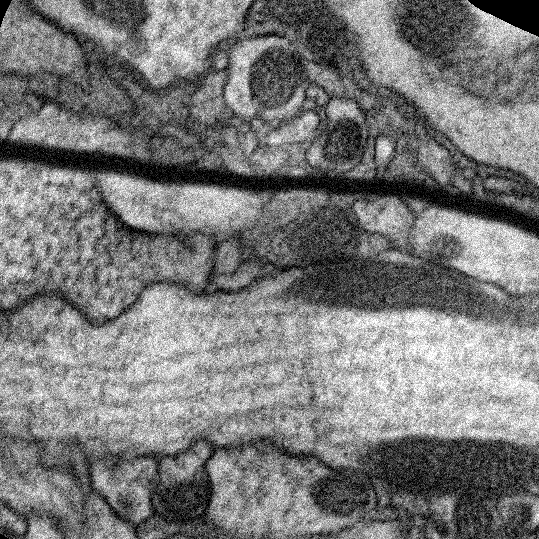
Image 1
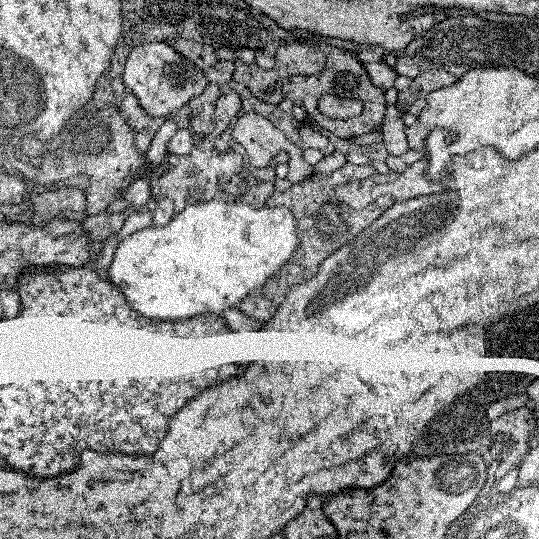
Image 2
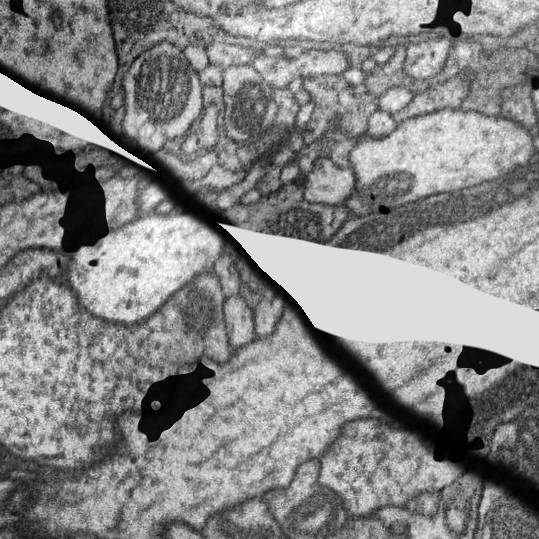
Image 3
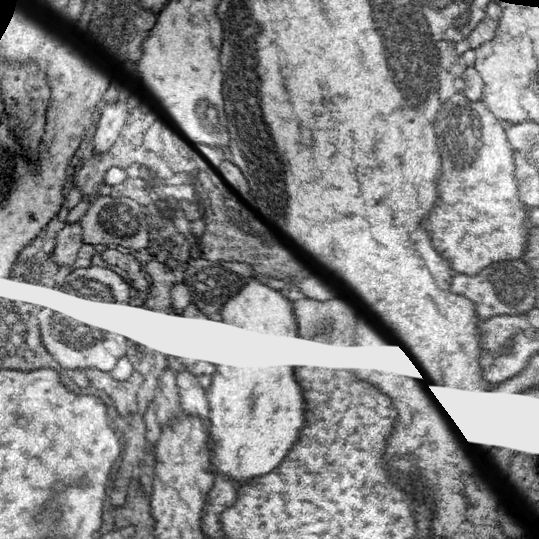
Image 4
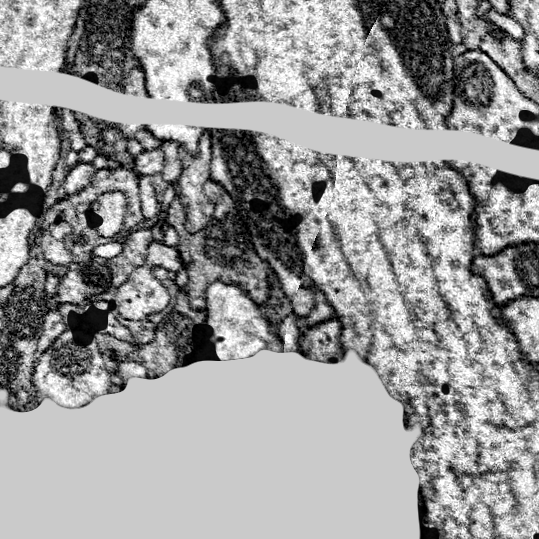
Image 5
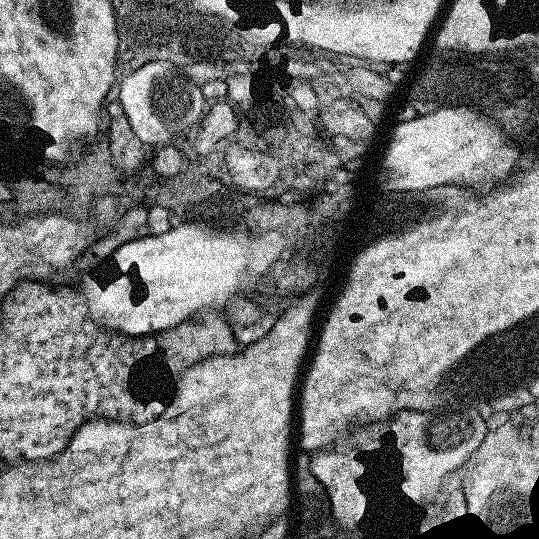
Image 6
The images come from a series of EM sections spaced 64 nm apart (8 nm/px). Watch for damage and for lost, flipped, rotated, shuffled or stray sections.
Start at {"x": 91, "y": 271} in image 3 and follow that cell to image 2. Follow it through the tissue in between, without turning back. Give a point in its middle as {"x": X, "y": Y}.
{"x": 210, "y": 257}

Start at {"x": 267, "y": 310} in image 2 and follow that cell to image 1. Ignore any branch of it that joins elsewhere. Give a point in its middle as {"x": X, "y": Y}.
{"x": 228, "y": 256}

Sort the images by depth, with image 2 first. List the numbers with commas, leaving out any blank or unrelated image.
2, 5, 6, 1, 4, 3

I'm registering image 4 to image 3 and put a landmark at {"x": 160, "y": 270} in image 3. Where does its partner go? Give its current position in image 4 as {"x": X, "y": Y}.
{"x": 260, "y": 390}

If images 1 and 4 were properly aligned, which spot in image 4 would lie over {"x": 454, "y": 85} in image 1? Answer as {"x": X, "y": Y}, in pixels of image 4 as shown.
{"x": 45, "y": 119}

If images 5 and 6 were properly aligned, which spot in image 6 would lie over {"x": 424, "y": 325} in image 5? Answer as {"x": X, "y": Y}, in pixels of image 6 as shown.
{"x": 281, "y": 427}

